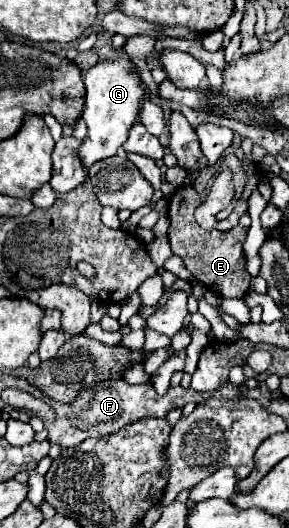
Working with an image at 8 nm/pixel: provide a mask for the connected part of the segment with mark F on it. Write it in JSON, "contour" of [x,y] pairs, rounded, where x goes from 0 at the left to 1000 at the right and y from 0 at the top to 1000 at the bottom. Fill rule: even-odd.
{"contour":[[[374,720],[339,723],[318,735],[280,739],[273,750],[249,763],[218,765],[197,771],[187,763],[197,792],[183,799],[152,795],[156,813],[166,818],[163,833],[176,841],[197,841],[211,848],[253,848],[273,837],[301,833],[301,830],[363,830],[384,818],[412,818],[419,811],[502,795],[502,792],[571,792],[585,784],[585,777],[599,773],[633,773],[647,761],[668,758],[661,750],[661,735],[633,735],[633,731],[585,731],[578,746],[557,754],[543,750],[529,723],[509,727],[474,727],[453,731],[433,720]]]}

